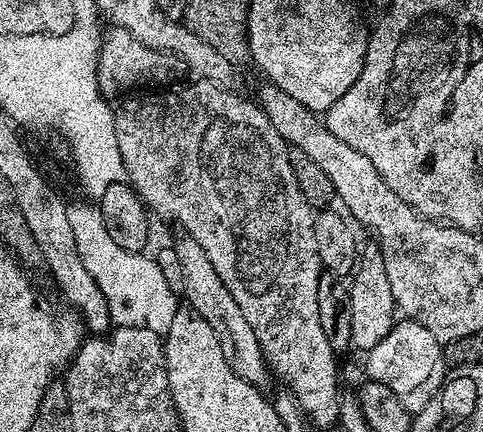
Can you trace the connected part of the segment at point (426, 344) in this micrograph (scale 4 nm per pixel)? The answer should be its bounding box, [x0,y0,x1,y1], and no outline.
[365,318,448,414]

